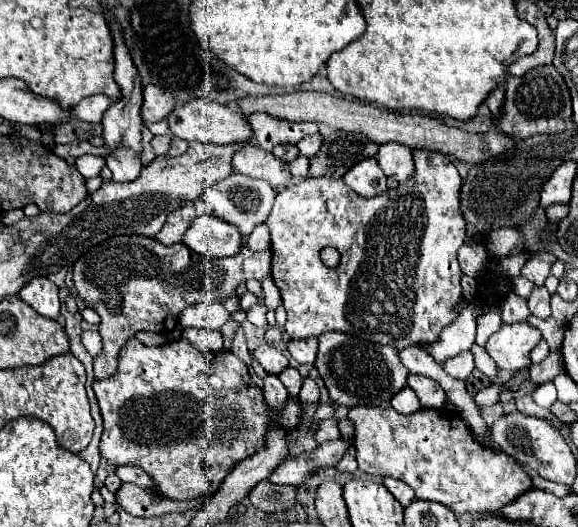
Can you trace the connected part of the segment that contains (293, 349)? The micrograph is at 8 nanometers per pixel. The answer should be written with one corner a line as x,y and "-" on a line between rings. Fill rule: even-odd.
305,339
305,341
289,341
289,353
297,363
315,365
317,359
317,339

